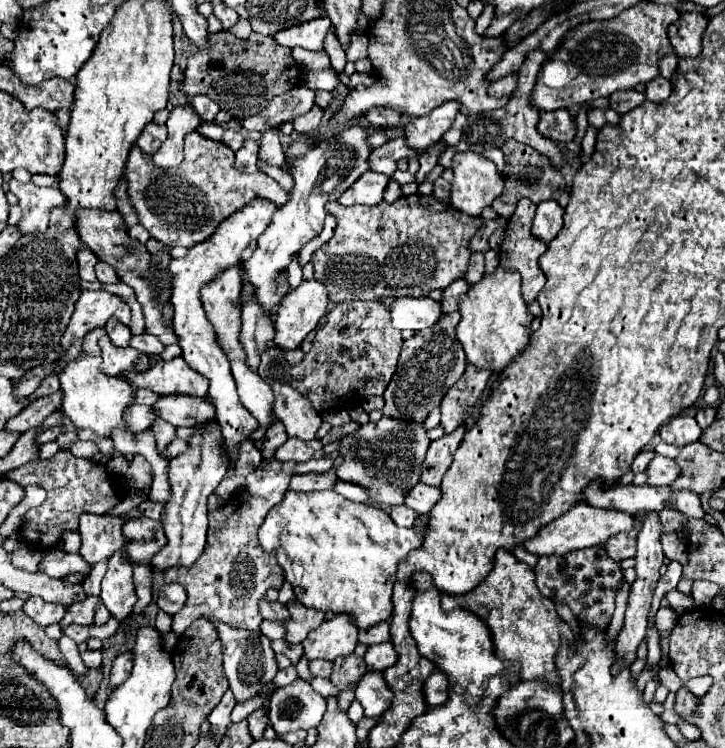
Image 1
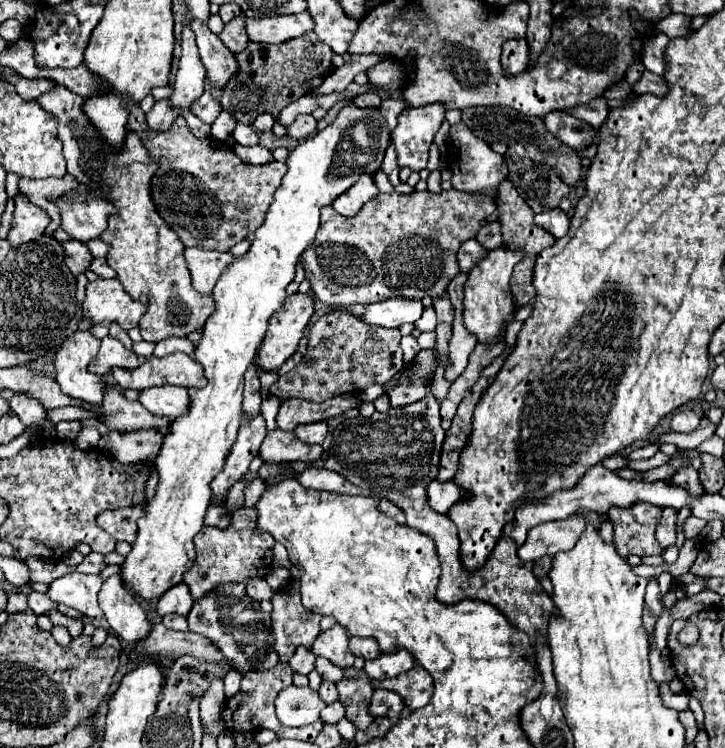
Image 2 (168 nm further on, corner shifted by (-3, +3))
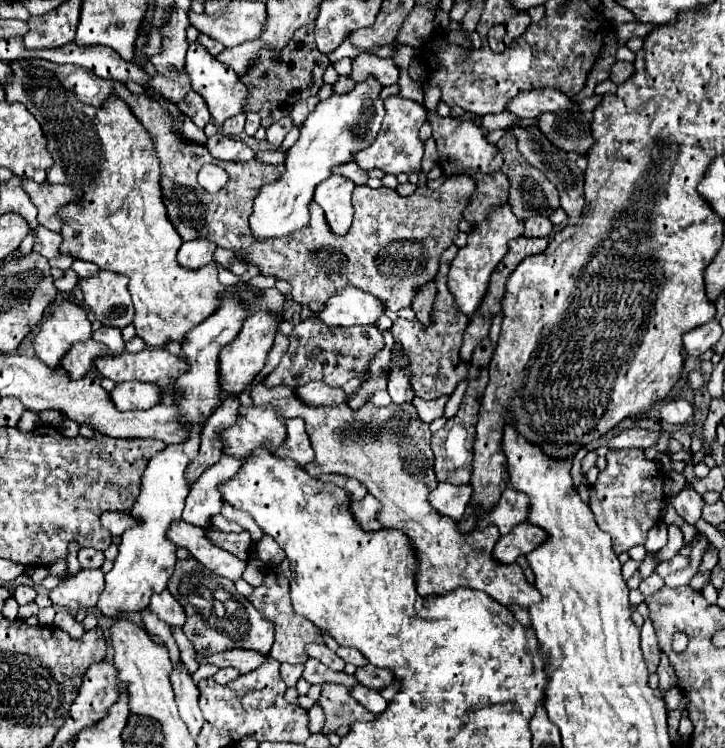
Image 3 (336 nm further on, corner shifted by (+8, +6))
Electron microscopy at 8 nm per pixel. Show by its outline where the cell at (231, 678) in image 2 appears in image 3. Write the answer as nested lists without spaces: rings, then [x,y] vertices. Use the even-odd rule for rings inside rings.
[[[222,668],[222,670],[218,670],[218,672],[214,674],[214,680],[216,680],[218,684],[228,684],[228,682],[236,680],[238,676],[240,676],[240,672],[236,672],[234,668]]]

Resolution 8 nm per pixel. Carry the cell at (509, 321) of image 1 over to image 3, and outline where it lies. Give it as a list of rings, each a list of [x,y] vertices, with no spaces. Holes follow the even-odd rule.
[[[504,204],[498,210],[492,210],[488,214],[488,220],[484,224],[474,226],[474,230],[468,236],[468,244],[464,248],[458,250],[456,258],[450,264],[450,272],[448,272],[448,288],[454,294],[454,302],[458,306],[458,310],[472,318],[472,314],[482,306],[484,296],[488,292],[488,282],[490,282],[490,274],[494,272],[494,268],[500,264],[500,260],[504,258],[504,254],[508,252],[508,242],[518,238],[522,234],[522,222],[512,214],[510,204]]]

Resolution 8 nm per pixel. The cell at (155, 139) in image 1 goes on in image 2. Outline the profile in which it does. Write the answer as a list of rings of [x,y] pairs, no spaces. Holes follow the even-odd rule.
[[[163,99],[163,101],[157,101],[145,117],[153,131],[167,131],[171,127],[171,123],[177,119],[177,115],[179,115],[179,111],[169,105],[169,99]]]

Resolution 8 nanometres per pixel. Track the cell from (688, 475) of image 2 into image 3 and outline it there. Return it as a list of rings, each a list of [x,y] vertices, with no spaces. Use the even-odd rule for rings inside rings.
[[[686,486],[672,502],[672,506],[676,508],[676,512],[688,522],[688,524],[696,524],[702,516],[702,508],[704,508],[704,500],[702,494],[698,494],[694,488]]]

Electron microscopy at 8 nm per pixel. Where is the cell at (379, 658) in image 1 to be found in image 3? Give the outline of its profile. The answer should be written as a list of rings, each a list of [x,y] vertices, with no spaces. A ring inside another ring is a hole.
[[[366,664],[366,666],[356,668],[354,676],[360,680],[360,684],[364,684],[368,688],[374,688],[374,690],[380,690],[380,688],[384,688],[392,682],[394,674],[388,668],[378,668],[374,664]]]

